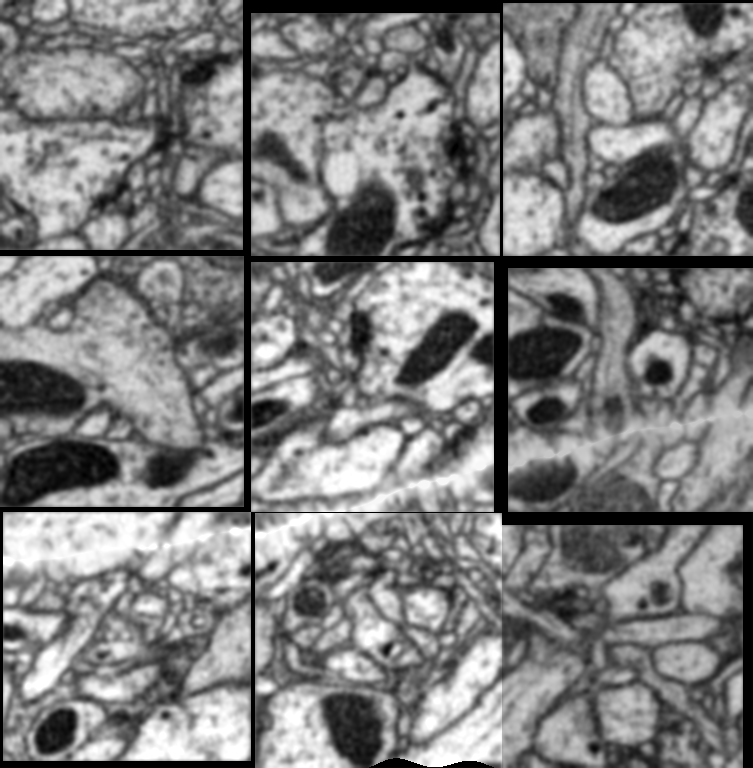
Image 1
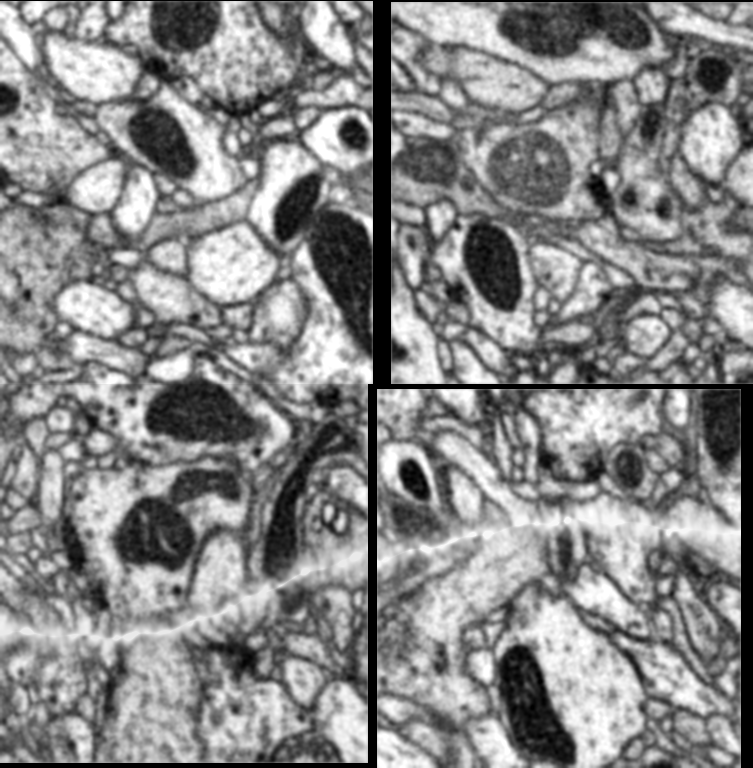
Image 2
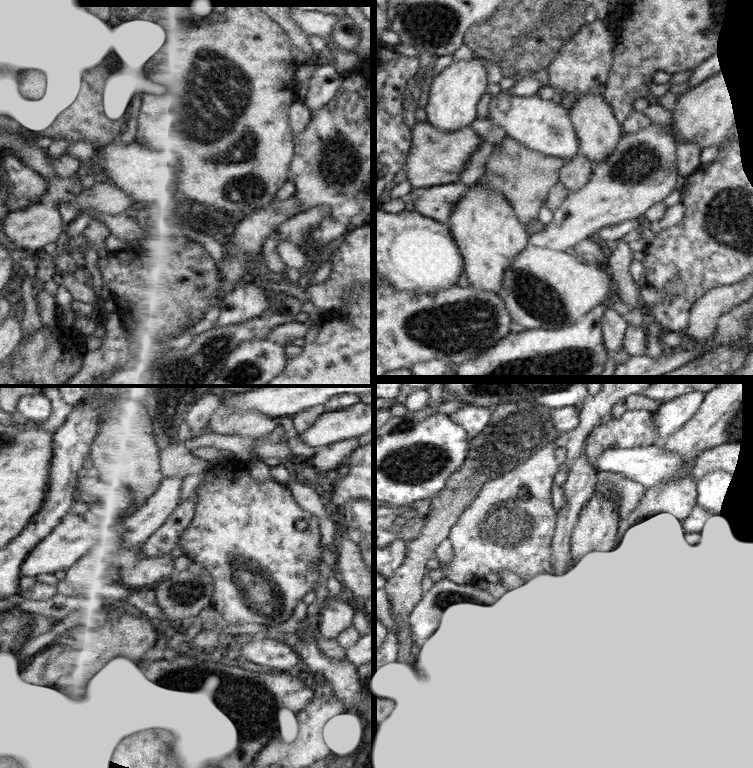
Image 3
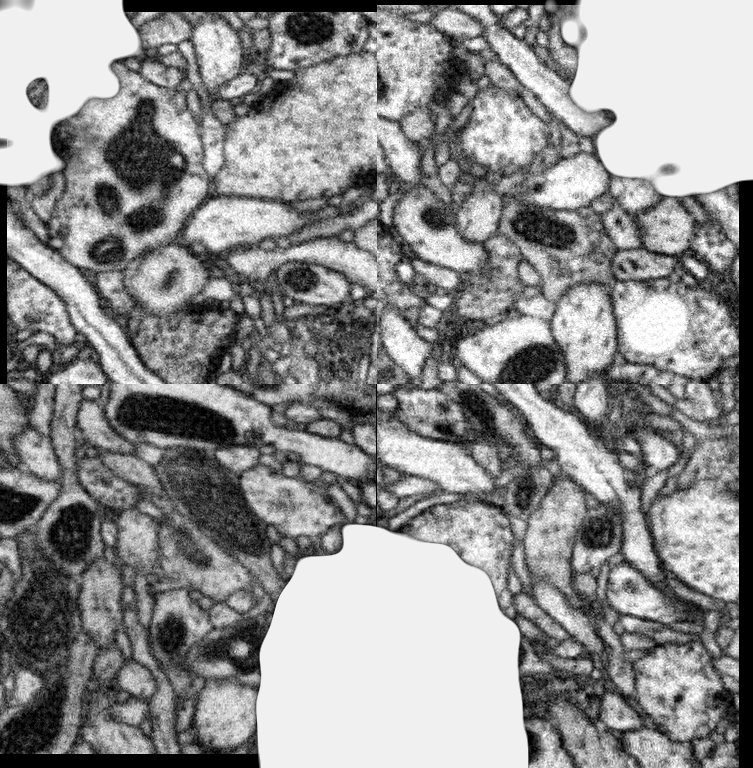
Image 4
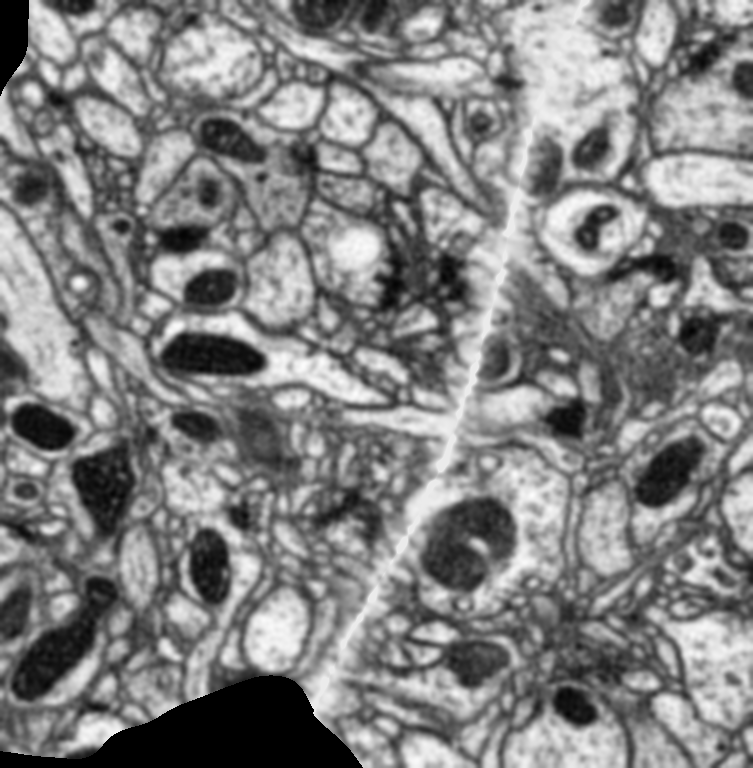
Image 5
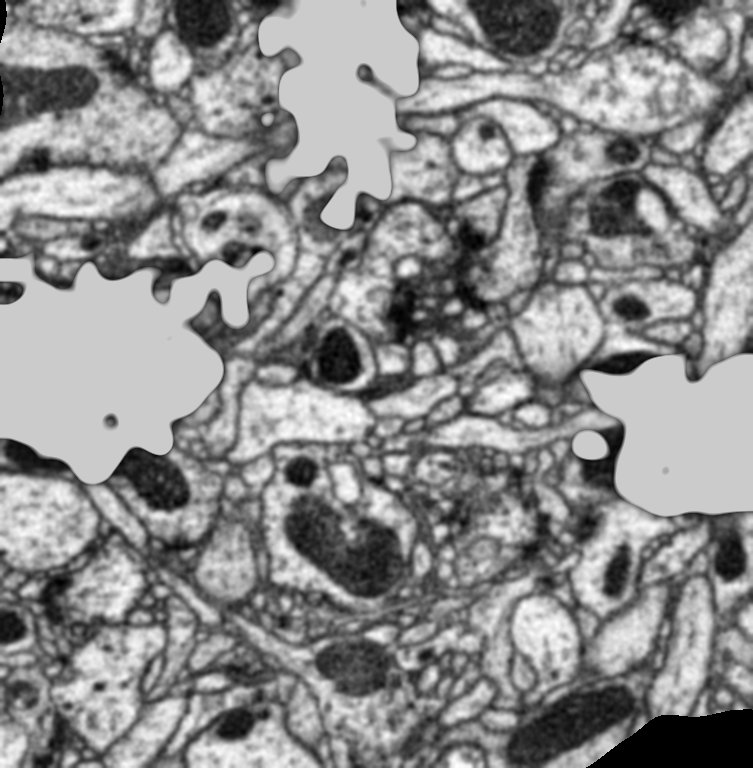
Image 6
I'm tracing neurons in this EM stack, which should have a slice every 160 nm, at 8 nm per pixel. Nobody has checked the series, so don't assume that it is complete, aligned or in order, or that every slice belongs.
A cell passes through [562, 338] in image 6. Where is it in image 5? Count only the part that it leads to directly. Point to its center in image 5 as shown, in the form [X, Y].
[279, 288]

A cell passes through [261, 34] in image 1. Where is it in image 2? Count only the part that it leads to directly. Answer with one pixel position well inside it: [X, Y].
[50, 500]

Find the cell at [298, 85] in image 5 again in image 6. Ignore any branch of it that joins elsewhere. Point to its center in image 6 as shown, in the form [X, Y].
[530, 132]

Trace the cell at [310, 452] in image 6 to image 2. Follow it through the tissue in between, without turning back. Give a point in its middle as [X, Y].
[580, 423]

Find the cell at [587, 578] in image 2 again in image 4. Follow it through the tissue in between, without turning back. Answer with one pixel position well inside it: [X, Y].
[631, 594]

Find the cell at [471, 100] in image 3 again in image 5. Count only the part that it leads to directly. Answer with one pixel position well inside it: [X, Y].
[348, 120]

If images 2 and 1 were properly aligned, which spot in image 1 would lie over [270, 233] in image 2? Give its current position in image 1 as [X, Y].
[557, 286]

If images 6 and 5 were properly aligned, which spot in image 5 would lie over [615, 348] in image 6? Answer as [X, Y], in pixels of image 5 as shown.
[218, 329]

